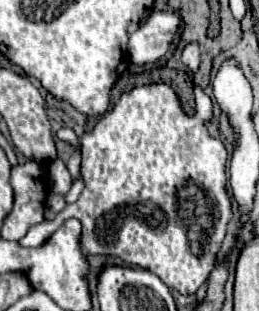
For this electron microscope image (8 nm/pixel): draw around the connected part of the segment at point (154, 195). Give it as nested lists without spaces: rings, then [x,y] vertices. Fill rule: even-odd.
[[[150,84],[122,94],[118,104],[100,118],[94,130],[80,138],[82,178],[86,188],[78,202],[68,204],[56,218],[32,226],[20,244],[28,248],[40,246],[66,218],[78,218],[82,224],[84,250],[118,258],[130,268],[146,268],[168,288],[174,288],[180,294],[196,294],[214,268],[216,254],[220,252],[228,222],[232,220],[232,198],[226,190],[228,150],[220,138],[212,138],[208,132],[208,122],[214,116],[212,98],[200,86],[194,86],[194,96],[194,116],[188,116],[182,110],[176,92],[166,84]]]

